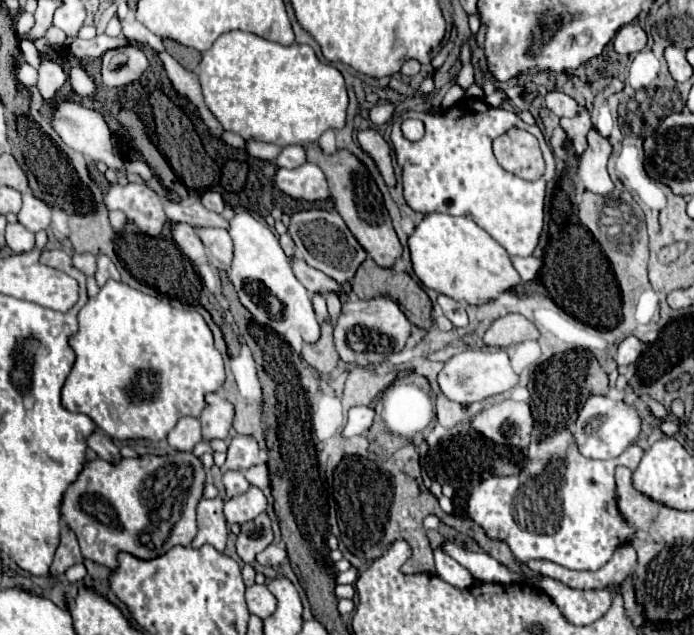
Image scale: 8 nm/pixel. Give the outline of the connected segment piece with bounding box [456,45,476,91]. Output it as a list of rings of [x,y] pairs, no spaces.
[[[462,47],[462,55],[460,55],[460,61],[462,61],[462,67],[458,71],[458,77],[456,77],[456,83],[466,91],[476,79],[474,79],[474,65],[470,61],[470,47]]]

